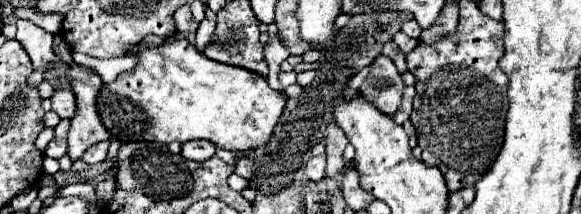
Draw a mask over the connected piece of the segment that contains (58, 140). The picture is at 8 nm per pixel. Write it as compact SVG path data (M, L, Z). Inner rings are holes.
M61 120L61 122L55 126L55 136L53 136L53 140L47 144L45 156L59 160L61 156L67 154L67 130L69 130L69 120Z

